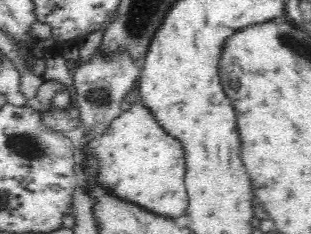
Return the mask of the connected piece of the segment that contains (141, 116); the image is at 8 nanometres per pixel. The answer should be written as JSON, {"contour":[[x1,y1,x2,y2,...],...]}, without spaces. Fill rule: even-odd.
{"contour":[[142,101,111,121,108,129,92,139,91,150,98,158,98,180,120,198,132,200,160,215,184,215,189,199,184,189,186,159,182,143,162,129,158,118]]}

